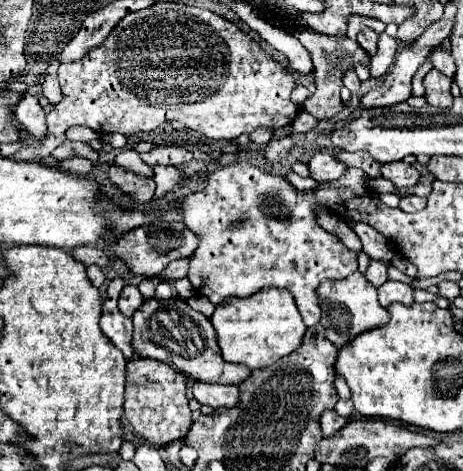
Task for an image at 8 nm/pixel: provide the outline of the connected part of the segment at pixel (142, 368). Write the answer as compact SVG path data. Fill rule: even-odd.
M132 359L126 365L124 417L148 445L164 447L184 439L192 427L192 411L186 399L186 377L156 359Z

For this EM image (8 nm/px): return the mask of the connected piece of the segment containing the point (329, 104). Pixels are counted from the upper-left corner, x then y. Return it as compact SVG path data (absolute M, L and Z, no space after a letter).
M320 53L314 59L314 73L316 73L316 93L308 97L308 103L304 101L302 107L310 115L318 119L330 119L332 115L342 111L342 99L340 99L340 89L342 83L326 83L326 53Z

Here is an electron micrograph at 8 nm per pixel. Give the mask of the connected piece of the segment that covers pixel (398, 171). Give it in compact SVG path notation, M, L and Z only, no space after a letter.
M398 161L398 163L388 163L388 165L382 165L380 167L380 173L384 179L390 179L396 187L412 187L418 183L420 179L420 173L416 167L404 163L404 161Z

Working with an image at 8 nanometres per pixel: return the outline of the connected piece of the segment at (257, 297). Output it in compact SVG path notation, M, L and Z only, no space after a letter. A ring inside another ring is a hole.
M264 287L252 297L244 299L230 297L216 307L212 325L218 333L224 361L248 365L252 371L262 369L264 365L272 365L272 361L278 361L284 355L296 351L306 333L306 325L298 313L294 297L288 295L286 289L278 287Z

